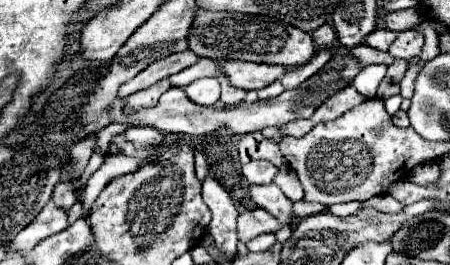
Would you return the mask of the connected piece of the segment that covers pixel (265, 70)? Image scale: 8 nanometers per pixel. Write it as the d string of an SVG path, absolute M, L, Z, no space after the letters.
M222 61L220 71L228 77L228 83L238 89L262 89L280 79L286 67L250 63L250 61Z

